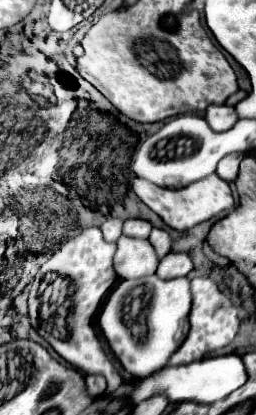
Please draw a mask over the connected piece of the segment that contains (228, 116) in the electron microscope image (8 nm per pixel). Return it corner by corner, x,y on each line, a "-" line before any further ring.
211,104
207,108
207,112
205,112
205,120
209,122
209,126
215,132
225,132
225,130
229,130
237,122
237,114
235,114
235,108
233,106

